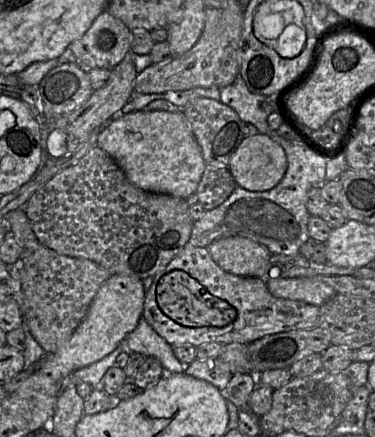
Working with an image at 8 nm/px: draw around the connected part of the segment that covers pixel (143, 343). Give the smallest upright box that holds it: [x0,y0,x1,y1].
[124,317,188,374]

